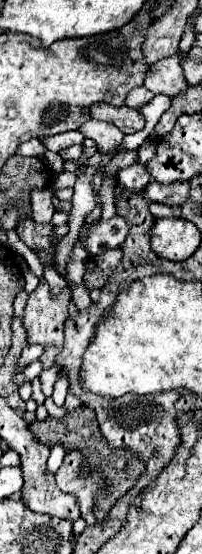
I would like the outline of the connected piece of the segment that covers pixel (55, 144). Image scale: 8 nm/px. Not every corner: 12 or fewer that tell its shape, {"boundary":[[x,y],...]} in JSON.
{"boundary":[[65,131],[43,137],[49,151],[63,151],[71,145],[81,145],[79,131]]}

